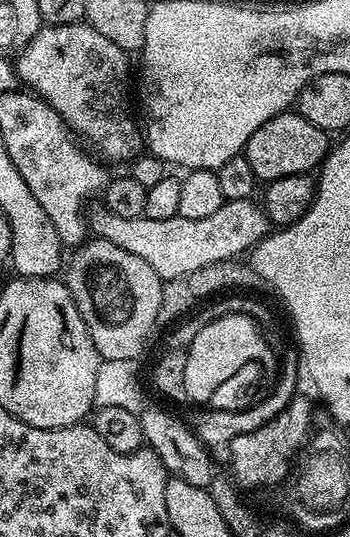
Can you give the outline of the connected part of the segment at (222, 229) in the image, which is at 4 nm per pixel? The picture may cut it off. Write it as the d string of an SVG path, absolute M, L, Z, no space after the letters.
M236 199L225 201L214 214L202 219L182 218L175 216L166 219L150 219L142 215L138 218L119 218L105 208L98 208L93 216L89 217L89 227L99 238L114 242L116 246L135 254L154 267L154 272L165 281L173 280L174 277L182 277L187 273L200 269L202 266L212 265L214 262L231 260L247 253L256 246L258 241L264 239L270 231L270 221L265 215L263 207L253 199Z

